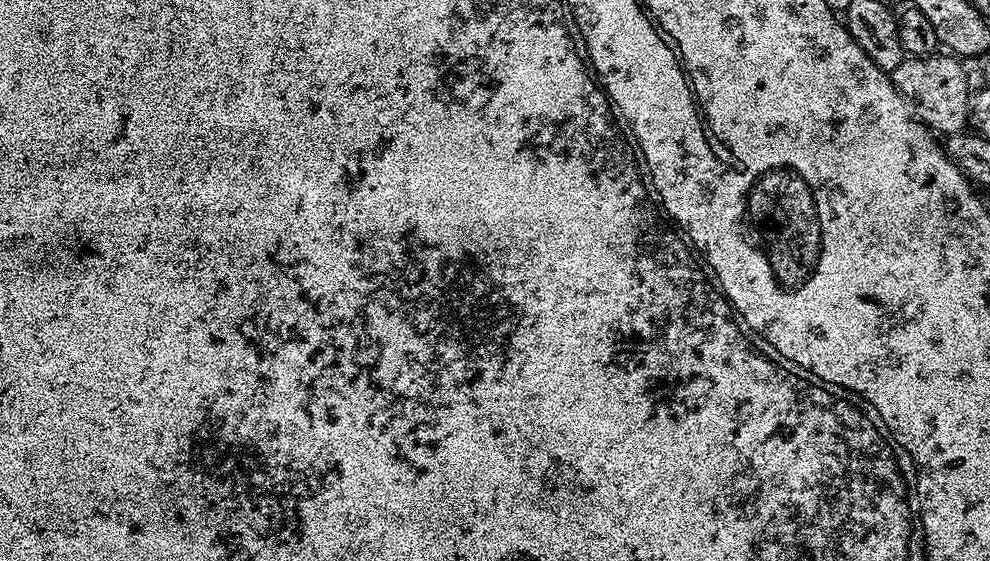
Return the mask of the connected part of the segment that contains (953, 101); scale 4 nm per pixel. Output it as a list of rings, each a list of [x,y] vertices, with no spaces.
[[[951,54],[909,55],[891,72],[892,84],[912,105],[916,119],[933,133],[945,137],[965,131],[970,124],[970,91],[968,72],[961,61]]]

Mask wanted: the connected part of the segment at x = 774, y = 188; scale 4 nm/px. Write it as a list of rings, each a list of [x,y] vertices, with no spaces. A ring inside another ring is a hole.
[[[768,164],[764,172],[756,172],[752,176],[752,184],[744,188],[744,196],[740,196],[740,216],[736,216],[736,236],[768,264],[768,276],[772,276],[772,284],[776,284],[776,292],[784,292],[784,296],[796,296],[800,288],[808,288],[812,280],[816,280],[816,272],[824,268],[824,204],[816,200],[816,188],[812,188],[812,180],[796,168],[796,164]]]

